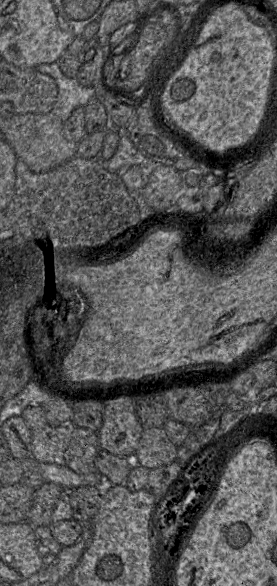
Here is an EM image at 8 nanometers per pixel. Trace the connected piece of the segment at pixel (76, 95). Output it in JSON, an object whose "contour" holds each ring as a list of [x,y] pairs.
{"contour":[[[57,62],[40,64],[35,69],[55,80],[58,95],[50,113],[57,116],[63,123],[77,107],[85,107],[92,99],[98,97],[97,87],[86,87],[81,85],[76,78],[68,78],[63,74]]]}

